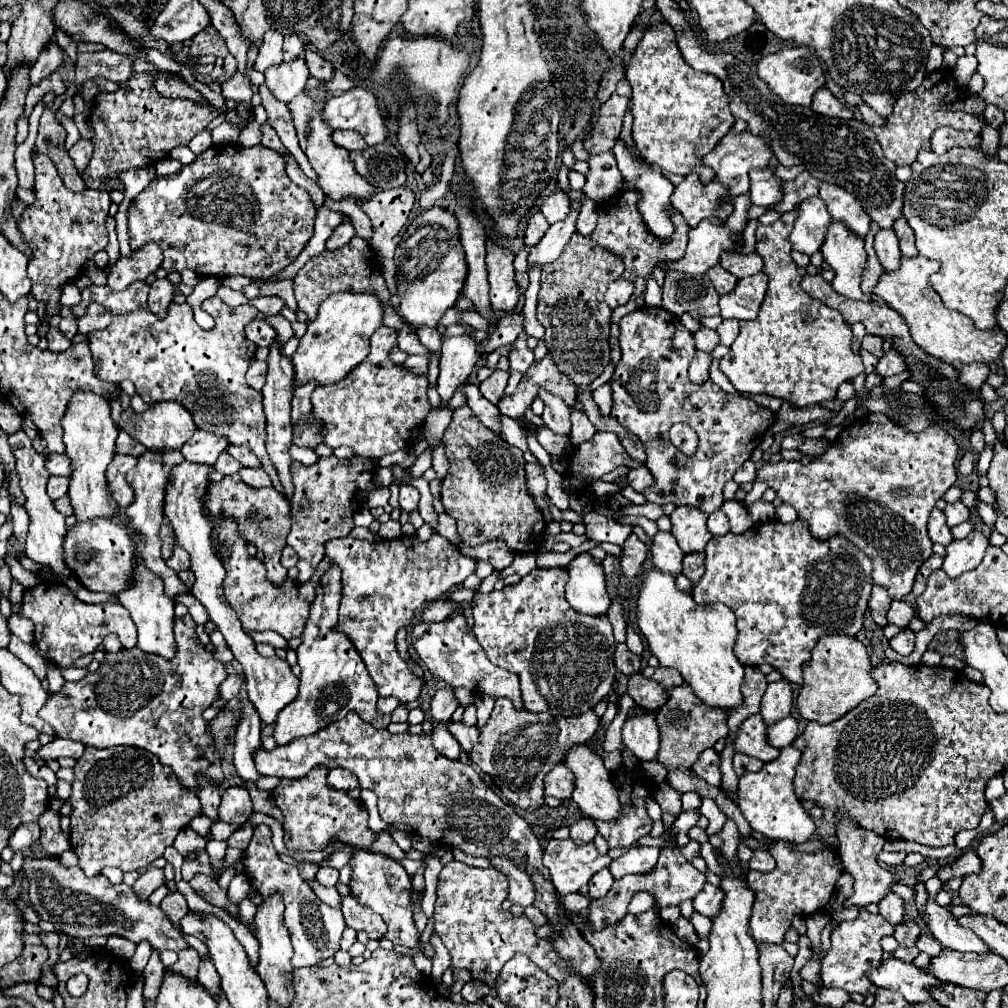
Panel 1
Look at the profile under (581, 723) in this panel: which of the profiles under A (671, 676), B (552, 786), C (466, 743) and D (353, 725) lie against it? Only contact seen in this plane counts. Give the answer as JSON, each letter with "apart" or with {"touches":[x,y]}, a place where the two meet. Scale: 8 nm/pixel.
{"A":"apart","B":{"touches":[542,781]},"C":{"touches":[477,741]},"D":{"touches":[476,766]}}

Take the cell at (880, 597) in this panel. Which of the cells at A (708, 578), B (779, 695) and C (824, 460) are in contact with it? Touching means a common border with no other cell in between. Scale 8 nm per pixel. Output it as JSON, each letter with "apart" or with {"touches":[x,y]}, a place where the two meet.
{"A":{"touches":[869,597]},"B":"apart","C":{"touches":[884,589]}}

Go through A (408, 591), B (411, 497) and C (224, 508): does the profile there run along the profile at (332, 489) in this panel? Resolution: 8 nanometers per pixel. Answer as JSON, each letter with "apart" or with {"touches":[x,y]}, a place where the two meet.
{"A":{"touches":[323,557]},"B":"apart","C":{"touches":[290,522]}}

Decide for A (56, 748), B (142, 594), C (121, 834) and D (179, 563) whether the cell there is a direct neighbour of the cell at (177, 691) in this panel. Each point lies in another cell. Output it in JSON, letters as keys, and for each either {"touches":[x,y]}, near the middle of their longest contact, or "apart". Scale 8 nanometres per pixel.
{"A":{"touches":[72,739]},"B":{"touches":[156,654]},"C":{"touches":[150,753]},"D":"apart"}

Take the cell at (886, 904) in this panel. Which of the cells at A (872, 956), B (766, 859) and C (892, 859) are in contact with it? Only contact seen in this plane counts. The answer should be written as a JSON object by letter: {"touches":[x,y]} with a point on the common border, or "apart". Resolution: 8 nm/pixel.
{"A":{"touches":[886,920]},"B":"apart","C":"apart"}

